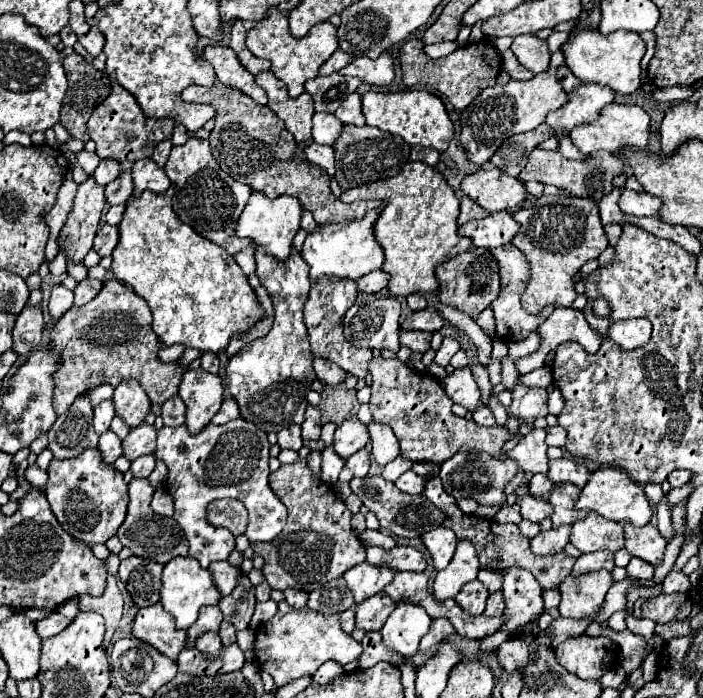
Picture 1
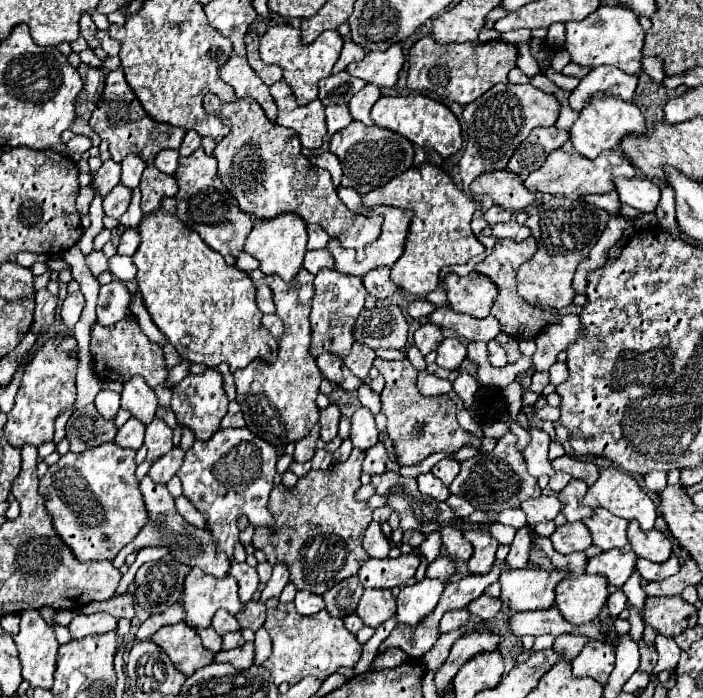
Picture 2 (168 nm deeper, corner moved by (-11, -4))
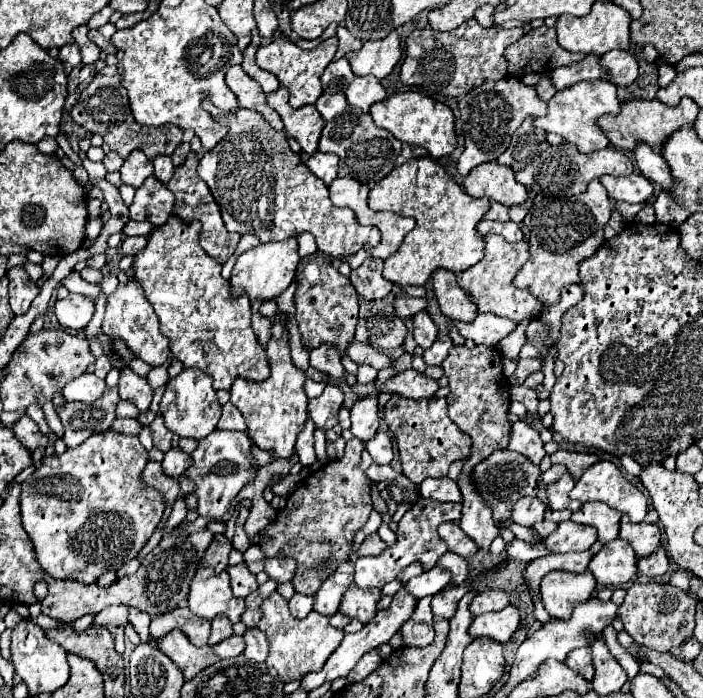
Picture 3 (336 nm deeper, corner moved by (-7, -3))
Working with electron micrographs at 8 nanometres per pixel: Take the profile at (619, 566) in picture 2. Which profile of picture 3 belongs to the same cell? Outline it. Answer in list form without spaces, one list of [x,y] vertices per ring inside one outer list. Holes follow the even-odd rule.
[[[613,539],[589,561],[587,571],[593,573],[603,587],[625,585],[637,573],[637,555],[625,539]]]

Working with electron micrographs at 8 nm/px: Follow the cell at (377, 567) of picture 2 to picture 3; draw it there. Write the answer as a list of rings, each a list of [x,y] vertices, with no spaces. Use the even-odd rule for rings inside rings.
[[[423,499],[419,505],[413,505],[398,523],[395,547],[385,549],[377,557],[359,557],[355,561],[355,585],[361,589],[365,589],[365,587],[381,589],[389,581],[397,579],[397,575],[417,559],[425,571],[435,567],[438,559],[447,553],[447,545],[438,536],[437,527],[441,521],[459,519],[461,507],[463,507],[461,503],[439,503],[439,501],[431,501],[431,499]]]

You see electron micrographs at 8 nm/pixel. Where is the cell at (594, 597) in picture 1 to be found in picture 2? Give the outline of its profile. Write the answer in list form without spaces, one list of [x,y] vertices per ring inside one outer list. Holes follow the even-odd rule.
[[[581,574],[579,578],[565,578],[555,586],[555,608],[567,622],[585,624],[599,616],[607,596],[605,578]]]

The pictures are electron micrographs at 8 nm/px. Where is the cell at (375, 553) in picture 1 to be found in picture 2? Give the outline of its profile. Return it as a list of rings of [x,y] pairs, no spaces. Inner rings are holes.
[[[439,556],[429,568],[427,568],[427,578],[439,578],[447,582],[455,574],[455,562],[447,556]]]

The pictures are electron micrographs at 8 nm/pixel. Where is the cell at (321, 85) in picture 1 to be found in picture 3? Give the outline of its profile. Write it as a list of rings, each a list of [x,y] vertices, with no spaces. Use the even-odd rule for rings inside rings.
[[[339,59],[339,61],[331,61],[329,67],[323,71],[321,75],[321,85],[323,85],[323,93],[339,93],[345,91],[349,81],[353,81],[353,73],[351,67],[347,63],[347,59]]]

